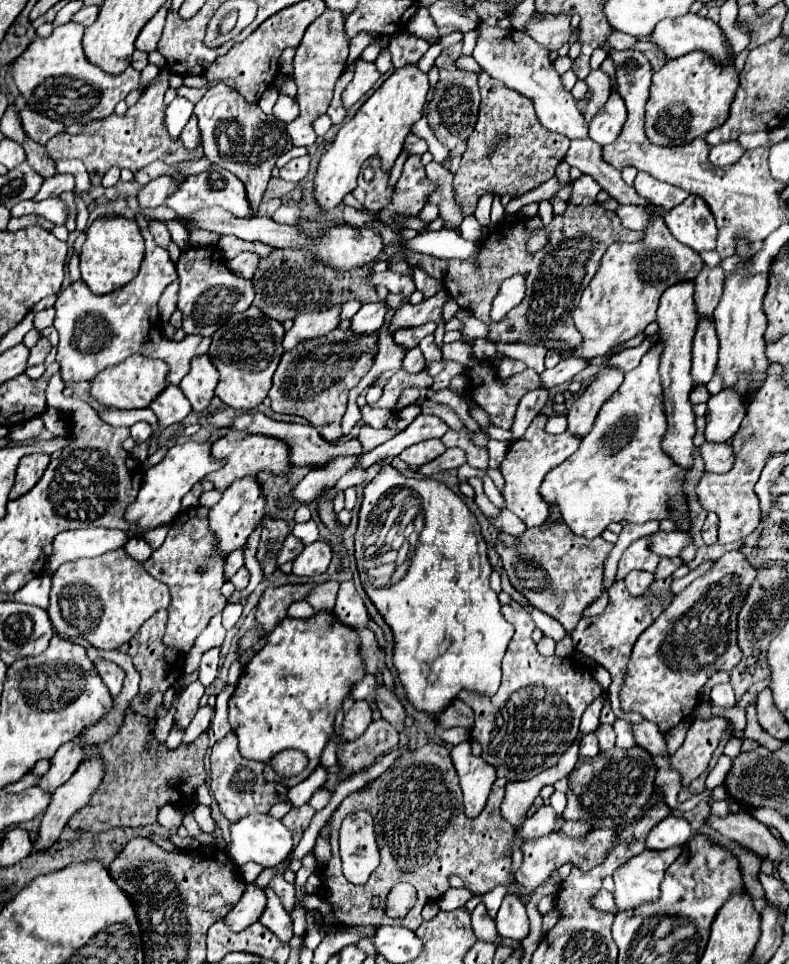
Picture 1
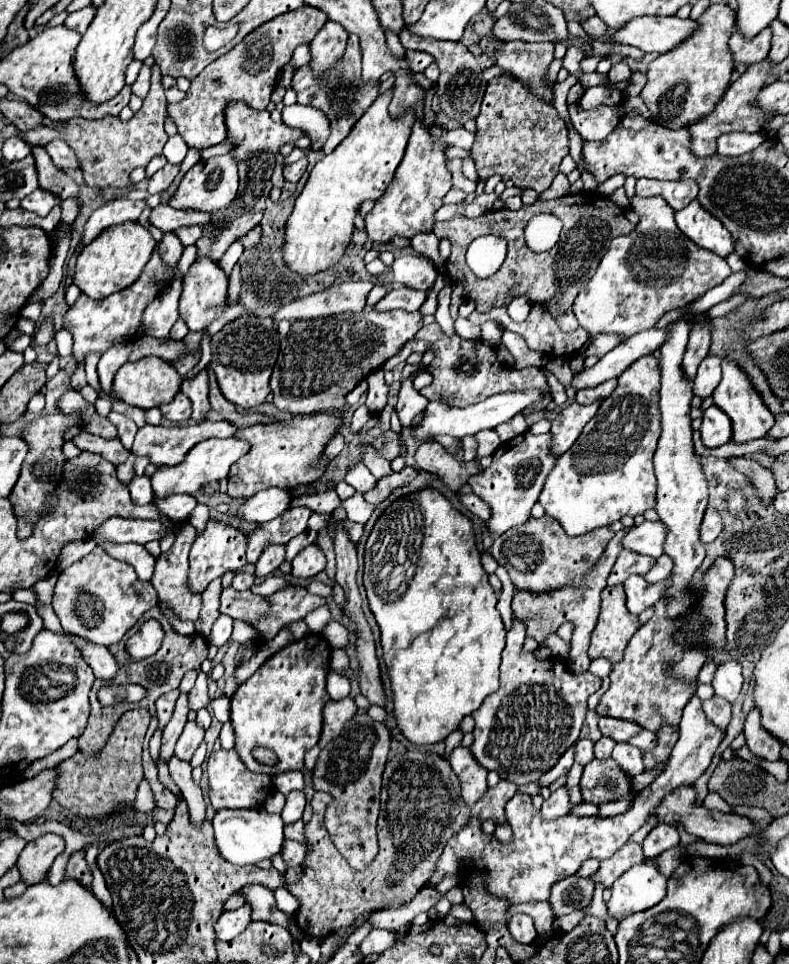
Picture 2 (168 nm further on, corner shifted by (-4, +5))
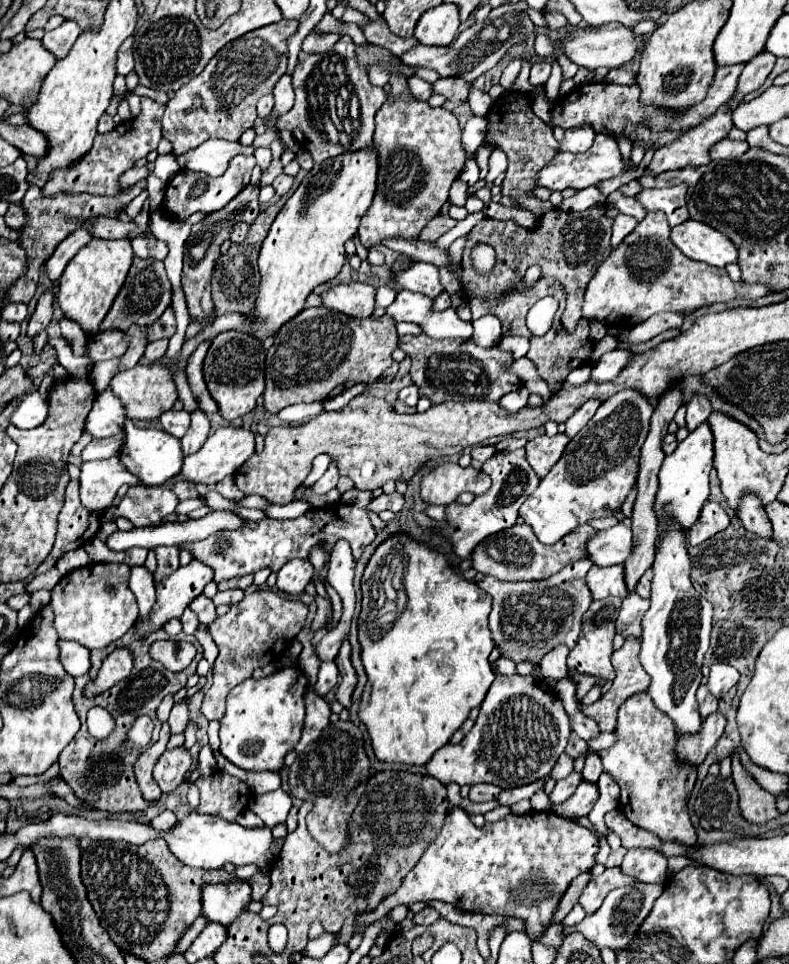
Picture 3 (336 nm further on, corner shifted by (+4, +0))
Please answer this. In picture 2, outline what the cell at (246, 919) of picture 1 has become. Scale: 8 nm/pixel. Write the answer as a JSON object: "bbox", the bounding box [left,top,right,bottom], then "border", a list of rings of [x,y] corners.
{"bbox":[215,904,251,942],"border":[[[247,904],[237,910],[225,912],[215,924],[215,938],[221,942],[229,942],[235,936],[239,936],[247,928],[247,924],[251,922],[249,914],[251,914],[251,908]]]}

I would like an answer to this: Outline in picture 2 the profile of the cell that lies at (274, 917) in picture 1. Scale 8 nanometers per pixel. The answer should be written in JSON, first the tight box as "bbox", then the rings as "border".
{"bbox":[241,884,289,928],"border":[[[261,884],[243,886],[241,894],[245,896],[245,904],[251,906],[251,920],[279,924],[283,928],[289,926],[289,916],[283,914],[273,898],[273,892]]]}

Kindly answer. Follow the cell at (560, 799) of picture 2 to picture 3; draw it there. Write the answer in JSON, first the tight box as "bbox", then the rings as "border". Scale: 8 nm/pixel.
{"bbox":[549,771,581,805],"border":[[[573,771],[569,777],[565,777],[565,779],[557,781],[555,789],[553,789],[553,791],[551,791],[551,795],[549,795],[551,805],[559,805],[559,803],[563,803],[565,799],[569,799],[569,795],[577,789],[579,781],[581,781],[581,775],[579,775],[579,773],[575,773],[575,771]]]}

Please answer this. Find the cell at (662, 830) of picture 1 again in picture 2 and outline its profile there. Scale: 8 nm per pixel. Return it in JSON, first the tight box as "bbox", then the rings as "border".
{"bbox":[643,824,679,860],"border":[[[657,824],[649,836],[643,840],[643,854],[645,860],[651,860],[655,856],[659,856],[661,852],[673,848],[679,844],[679,832],[675,826],[671,824]]]}

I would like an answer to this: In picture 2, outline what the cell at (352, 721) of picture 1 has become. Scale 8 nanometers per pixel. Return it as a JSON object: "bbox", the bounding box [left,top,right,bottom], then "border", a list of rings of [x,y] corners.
{"bbox":[319,698,355,748],"border":[[[343,698],[343,700],[329,700],[327,706],[323,706],[323,730],[321,730],[321,740],[319,746],[323,748],[331,738],[337,738],[339,732],[343,730],[343,724],[353,718],[355,714],[355,702],[353,698]]]}

